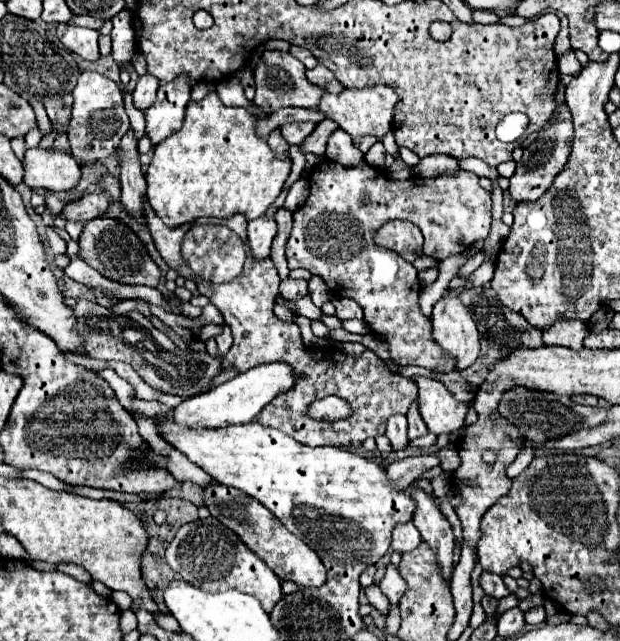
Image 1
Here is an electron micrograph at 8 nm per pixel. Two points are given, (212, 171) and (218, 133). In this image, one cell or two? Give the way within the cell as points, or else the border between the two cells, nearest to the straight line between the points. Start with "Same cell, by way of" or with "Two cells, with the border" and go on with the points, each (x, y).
Same cell, by way of (210, 152)

